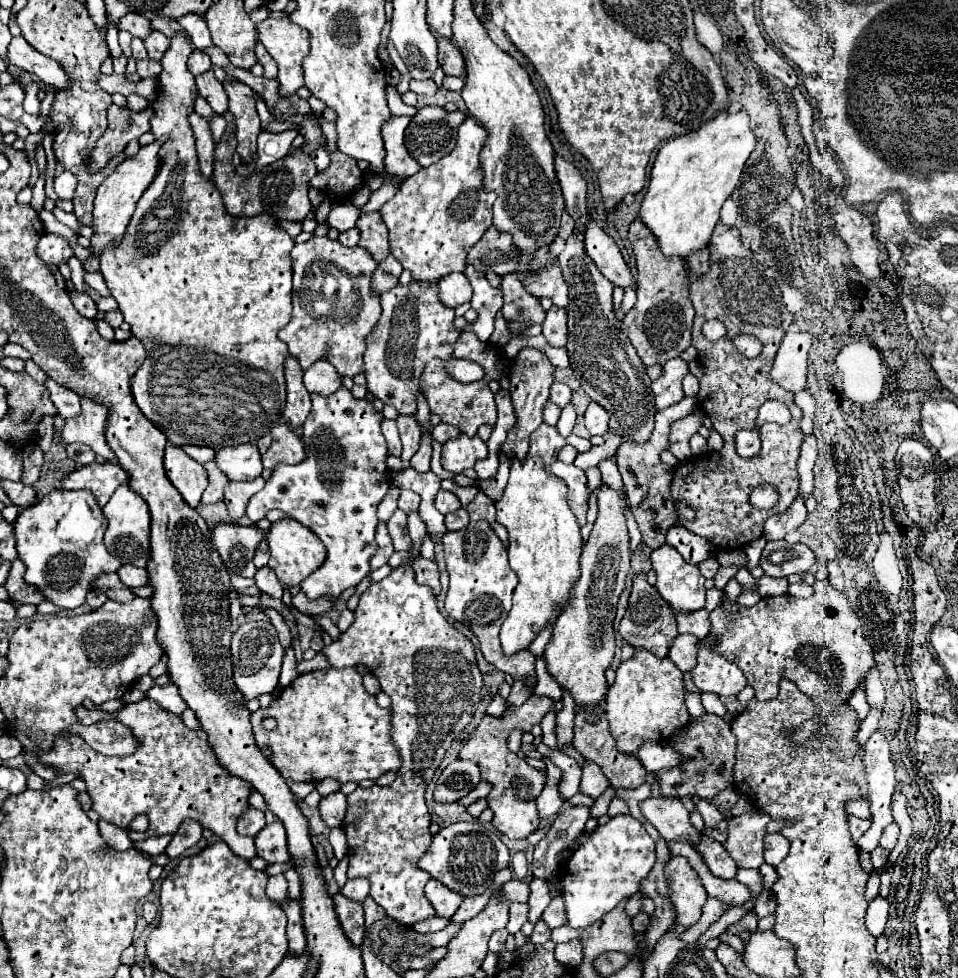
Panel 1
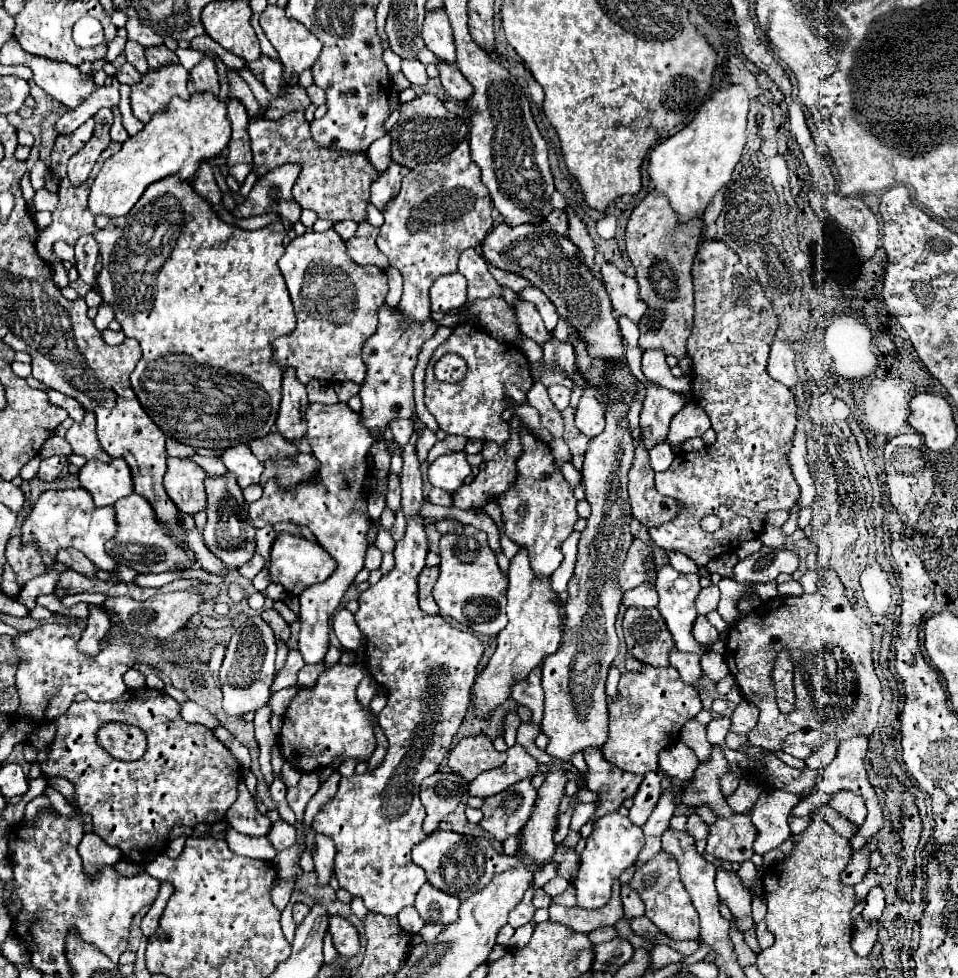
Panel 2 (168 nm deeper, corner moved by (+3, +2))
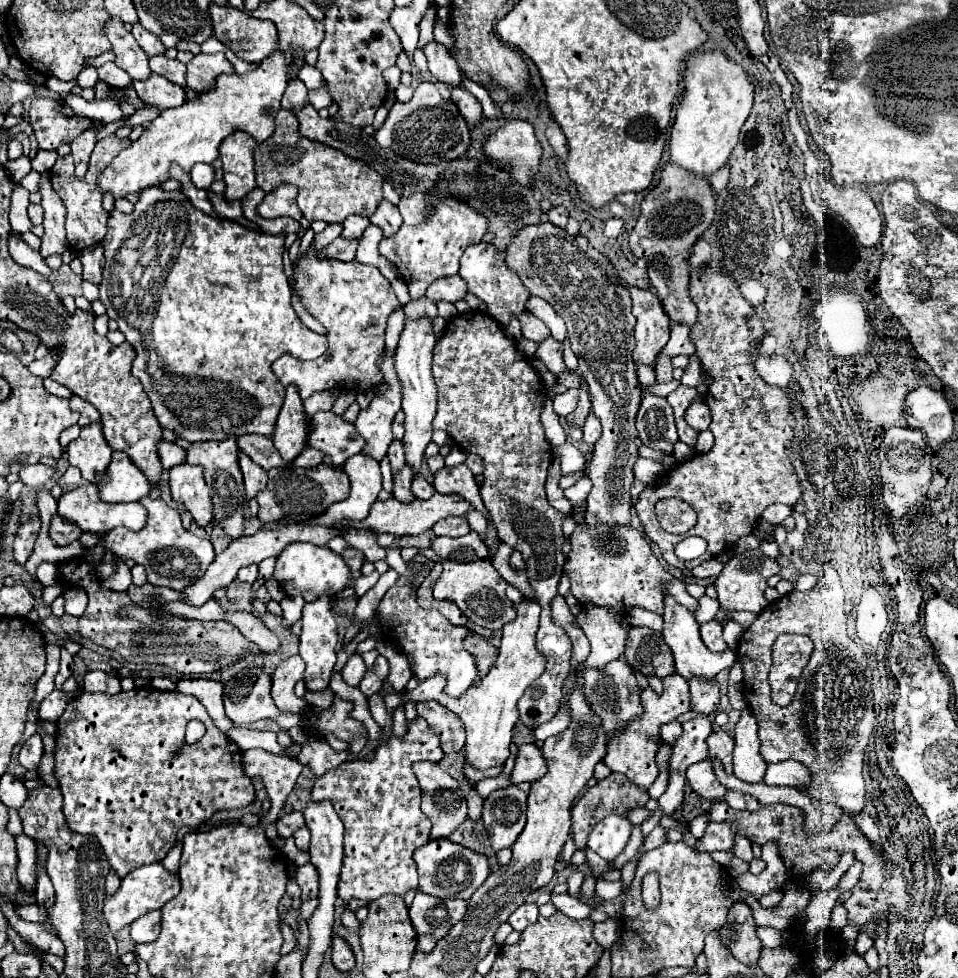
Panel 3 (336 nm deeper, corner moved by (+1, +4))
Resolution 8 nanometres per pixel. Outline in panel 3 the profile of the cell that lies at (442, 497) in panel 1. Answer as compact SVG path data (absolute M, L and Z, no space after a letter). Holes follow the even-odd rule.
M417 476L417 480L413 480L413 494L415 494L417 498L427 500L427 498L431 498L435 492L437 492L435 486L429 484L423 476Z

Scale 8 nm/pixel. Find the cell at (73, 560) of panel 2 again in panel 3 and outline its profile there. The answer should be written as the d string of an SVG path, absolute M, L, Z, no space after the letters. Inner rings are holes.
M57 514L51 520L51 528L49 528L49 536L53 540L53 544L57 546L67 546L75 540L79 540L81 530L75 524L69 524L67 520L61 520Z

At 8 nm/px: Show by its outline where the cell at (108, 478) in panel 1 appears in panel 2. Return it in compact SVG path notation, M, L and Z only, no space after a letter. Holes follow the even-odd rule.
M123 458L103 464L99 460L89 460L79 470L81 488L89 490L95 506L113 506L119 498L125 498L133 492L131 470Z

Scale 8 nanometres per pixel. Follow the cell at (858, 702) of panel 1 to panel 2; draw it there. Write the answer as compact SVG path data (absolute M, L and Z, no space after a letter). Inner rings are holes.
M827 742L825 746L821 746L819 750L813 752L813 756L807 760L807 766L813 768L813 770L815 770L815 768L817 768L817 770L823 770L823 768L835 758L837 746L839 746L839 742Z

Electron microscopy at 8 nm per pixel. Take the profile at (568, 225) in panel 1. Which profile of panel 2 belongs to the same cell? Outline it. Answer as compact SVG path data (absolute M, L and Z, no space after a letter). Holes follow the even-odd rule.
M553 210L553 212L547 216L547 222L549 222L551 230L557 232L557 234L565 234L567 228L569 228L569 224L567 224L567 214L565 214L563 210Z

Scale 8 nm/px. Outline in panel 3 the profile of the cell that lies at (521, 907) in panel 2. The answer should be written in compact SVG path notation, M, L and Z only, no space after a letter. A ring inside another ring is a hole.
M527 902L527 904L521 904L521 906L509 916L509 924L511 924L515 930L523 932L529 924L537 922L537 918L539 918L537 904L535 904L535 902Z

